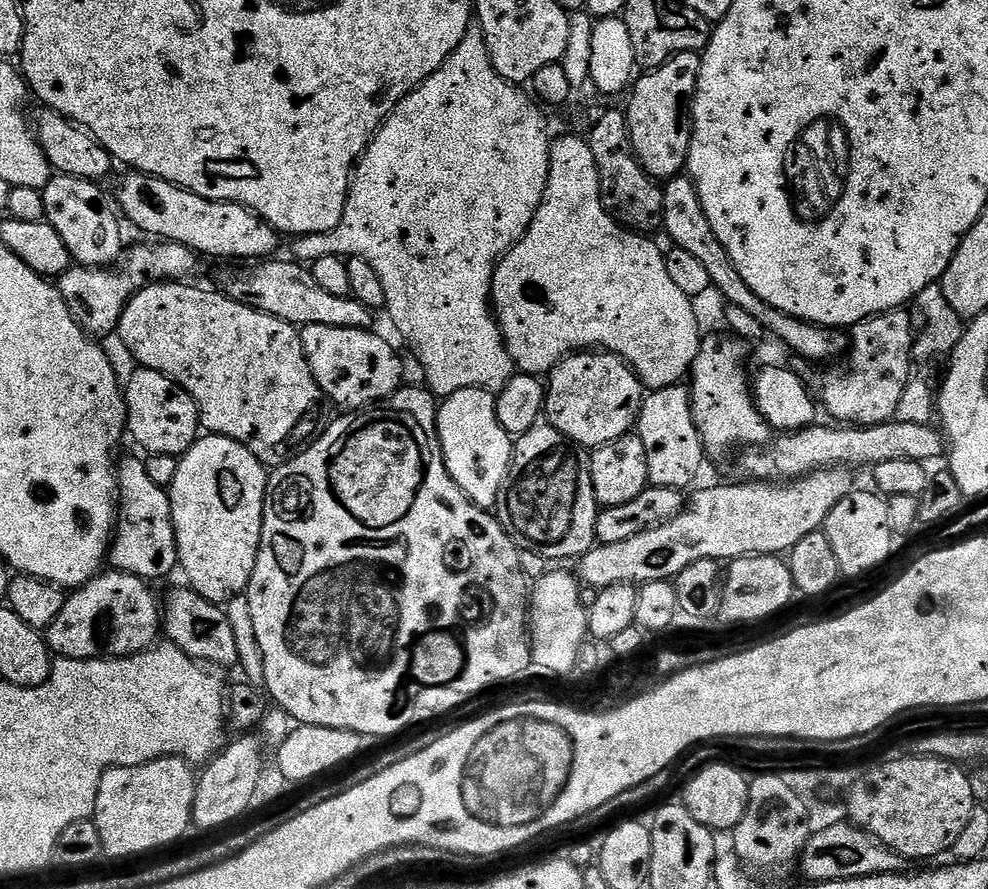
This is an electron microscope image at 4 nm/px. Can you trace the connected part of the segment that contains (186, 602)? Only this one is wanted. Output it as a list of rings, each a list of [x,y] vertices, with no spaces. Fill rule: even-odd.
[[[191,586],[183,587],[174,589],[162,600],[162,632],[167,643],[178,646],[182,654],[201,666],[217,664],[220,668],[228,668],[238,665],[237,643],[225,609],[202,598]]]

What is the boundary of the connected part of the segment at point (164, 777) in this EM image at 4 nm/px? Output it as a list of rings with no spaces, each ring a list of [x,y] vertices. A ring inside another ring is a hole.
[[[163,756],[142,766],[111,768],[98,786],[95,821],[100,847],[112,856],[140,856],[180,840],[193,827],[197,773],[179,756]]]

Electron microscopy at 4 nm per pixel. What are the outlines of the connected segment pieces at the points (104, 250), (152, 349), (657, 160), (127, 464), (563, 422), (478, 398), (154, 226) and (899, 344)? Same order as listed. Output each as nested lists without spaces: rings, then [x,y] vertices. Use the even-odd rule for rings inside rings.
[[[56,174],[42,189],[46,202],[44,215],[48,223],[54,226],[54,230],[58,230],[58,234],[62,234],[62,242],[66,242],[66,250],[70,250],[73,261],[85,268],[107,268],[115,265],[126,248],[126,243],[120,237],[121,221],[118,219],[117,209],[110,200],[108,205],[100,188],[103,187],[99,183],[90,180]]]
[[[152,282],[141,288],[124,307],[118,337],[120,336],[121,342],[128,347],[129,354],[137,360],[135,363],[139,367],[158,370],[158,374],[166,374],[166,378],[170,378],[178,386],[182,386],[182,390],[186,390],[186,394],[190,394],[190,398],[194,398],[200,411],[200,426],[205,433],[213,436],[225,436],[246,446],[246,450],[250,450],[250,454],[254,454],[254,458],[258,458],[266,466],[285,464],[296,453],[304,451],[309,443],[320,435],[326,424],[326,419],[324,420],[326,397],[308,365],[306,350],[302,346],[300,337],[300,328],[295,324],[287,324],[282,318],[274,318],[262,310],[240,304],[237,300],[231,300],[223,291],[207,292],[204,288],[191,288],[190,285],[191,283],[188,282]]]
[[[695,52],[671,56],[665,64],[645,71],[643,75],[631,85],[632,97],[626,107],[632,149],[653,180],[667,182],[673,176],[681,175],[688,163],[692,141],[690,105],[700,77],[700,56]]]
[[[132,456],[118,464],[118,515],[110,545],[110,564],[117,572],[129,572],[149,582],[157,582],[178,568],[172,497],[146,474],[144,460]]]
[[[603,350],[574,352],[547,373],[543,415],[547,423],[557,428],[566,439],[579,444],[585,450],[591,450],[627,436],[635,429],[636,416],[640,413],[640,404],[644,401],[645,395],[644,385],[631,366],[620,356]]]
[[[471,388],[447,397],[436,414],[436,433],[450,478],[480,508],[495,509],[498,490],[508,477],[514,443],[513,437],[502,430],[502,422],[498,422],[495,395],[487,388]]]
[[[132,174],[129,180],[121,182],[116,200],[125,221],[128,219],[134,227],[156,236],[152,238],[181,244],[201,257],[221,256],[224,260],[256,262],[275,253],[272,251],[276,248],[278,233],[256,213],[225,200],[207,200],[156,176]]]
[[[904,310],[883,312],[851,328],[848,361],[841,368],[830,369],[820,380],[818,400],[823,411],[825,408],[836,419],[833,421],[844,426],[867,426],[886,424],[895,417],[898,402],[914,372],[914,327],[906,313]]]

